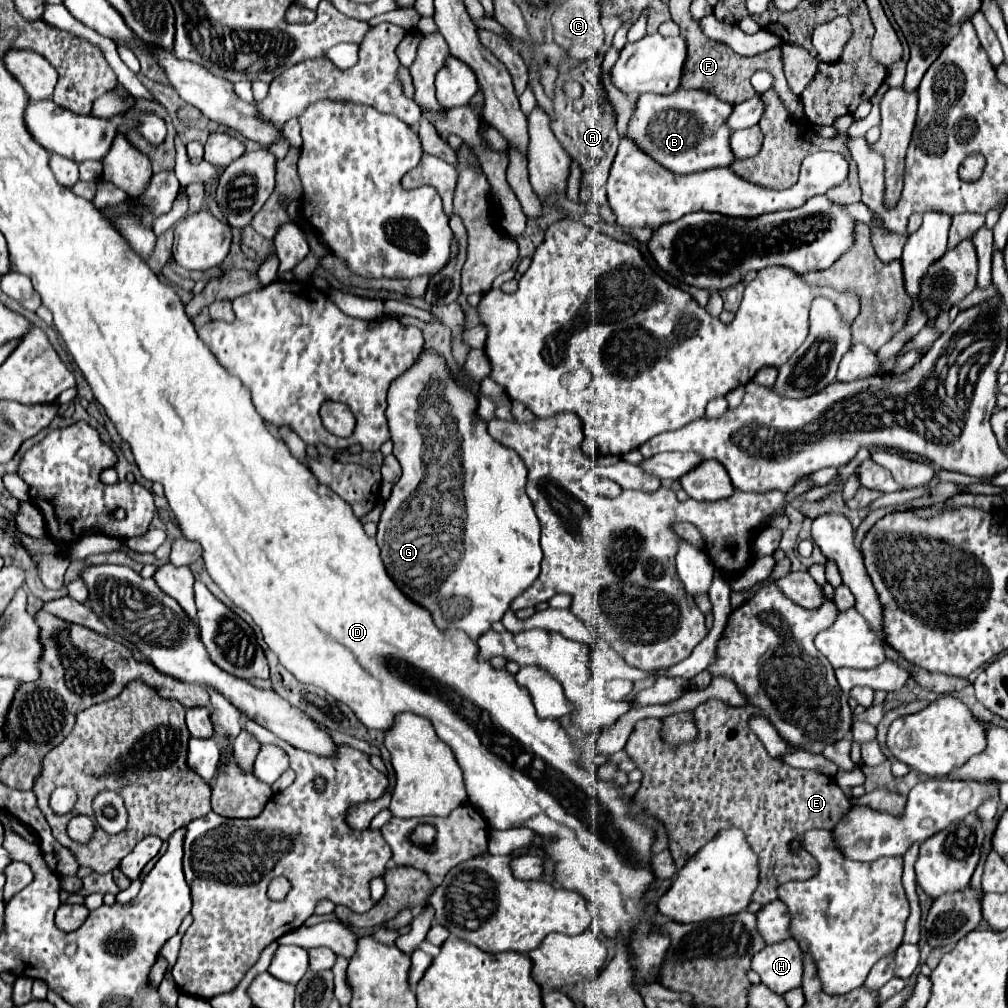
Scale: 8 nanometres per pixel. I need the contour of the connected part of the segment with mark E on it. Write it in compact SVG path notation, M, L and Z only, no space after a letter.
M708 699L694 709L696 719L696 743L684 743L684 747L668 747L660 735L660 719L640 719L626 743L626 753L636 761L642 771L642 783L636 793L636 805L654 815L670 835L670 851L676 867L684 867L684 863L716 835L720 829L738 827L746 833L746 841L752 851L760 859L760 883L752 901L762 905L778 899L778 887L786 881L804 881L816 875L816 859L808 855L804 849L794 851L790 841L810 829L832 829L840 817L848 811L850 801L842 793L842 789L834 783L834 779L808 769L790 767L778 759L772 759L762 741L750 729L748 719L752 715L764 715L758 707L732 707L720 699Z

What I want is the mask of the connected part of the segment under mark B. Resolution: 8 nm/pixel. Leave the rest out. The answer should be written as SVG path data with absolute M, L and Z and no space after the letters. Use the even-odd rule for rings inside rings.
M678 89L670 95L644 93L638 99L630 119L628 133L658 163L674 173L696 173L714 167L730 167L734 161L730 149L728 115L732 105L720 101L710 91Z

